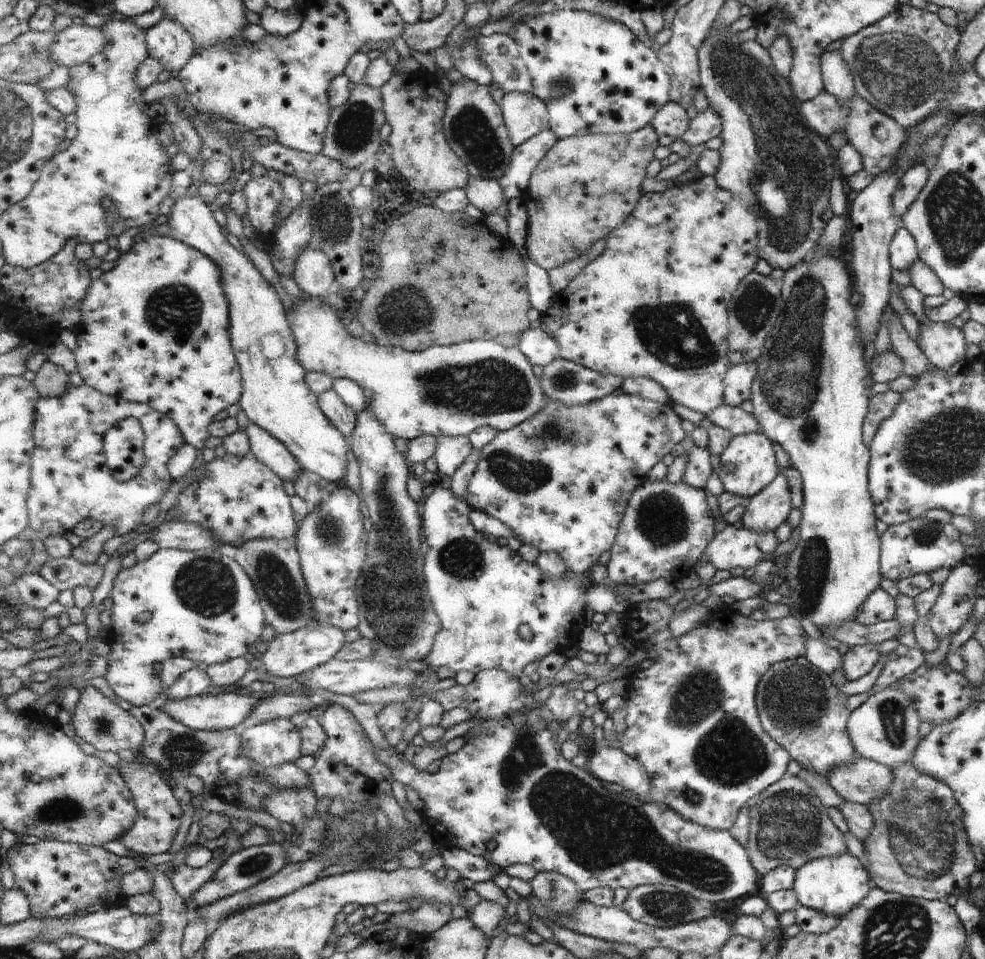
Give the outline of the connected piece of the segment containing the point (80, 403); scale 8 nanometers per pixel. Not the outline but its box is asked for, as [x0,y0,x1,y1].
[28,384,186,536]

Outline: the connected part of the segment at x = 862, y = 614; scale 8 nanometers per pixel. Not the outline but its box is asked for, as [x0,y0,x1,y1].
[852,587,894,625]

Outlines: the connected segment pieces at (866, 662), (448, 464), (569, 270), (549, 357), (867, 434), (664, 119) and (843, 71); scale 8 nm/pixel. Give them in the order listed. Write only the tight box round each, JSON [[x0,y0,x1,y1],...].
[[840,644,879,681],[434,436,473,479],[549,240,607,294],[519,326,561,368],[862,391,899,446],[653,101,692,139],[819,51,856,105]]

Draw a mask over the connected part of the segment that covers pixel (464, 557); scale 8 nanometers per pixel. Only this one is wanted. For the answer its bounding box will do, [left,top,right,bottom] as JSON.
[420,486,588,677]

